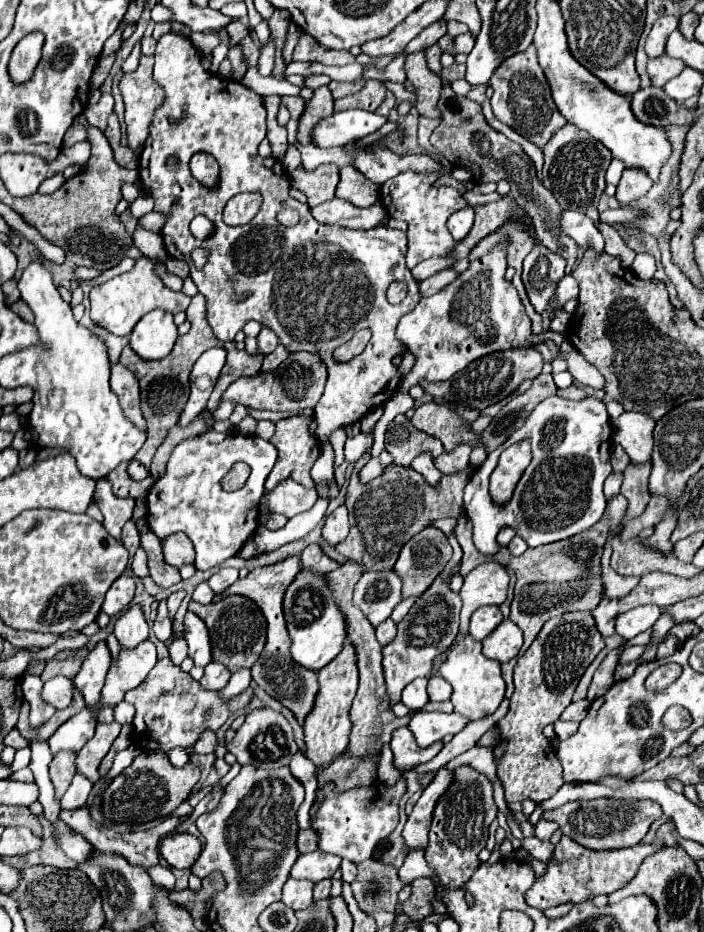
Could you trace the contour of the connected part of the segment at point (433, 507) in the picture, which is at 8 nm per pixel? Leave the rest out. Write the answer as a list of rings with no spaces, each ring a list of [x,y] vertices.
[[[365,454],[354,465],[349,485],[347,485],[347,497],[345,505],[349,509],[349,523],[351,531],[347,539],[337,545],[337,549],[351,561],[357,561],[367,567],[367,571],[387,571],[393,569],[401,547],[423,527],[427,527],[431,521],[441,517],[461,517],[463,511],[463,487],[467,485],[467,471],[455,473],[451,477],[441,479],[441,485],[433,489],[419,473],[415,473],[411,467],[399,467],[391,465],[385,469],[385,473],[371,483],[359,481],[359,471],[370,460],[371,454]]]

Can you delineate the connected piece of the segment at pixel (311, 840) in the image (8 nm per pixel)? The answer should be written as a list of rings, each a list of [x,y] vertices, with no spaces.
[[[309,827],[309,829],[305,829],[305,831],[299,831],[297,847],[299,847],[299,853],[315,851],[315,849],[317,849],[317,833],[315,833],[315,829]]]

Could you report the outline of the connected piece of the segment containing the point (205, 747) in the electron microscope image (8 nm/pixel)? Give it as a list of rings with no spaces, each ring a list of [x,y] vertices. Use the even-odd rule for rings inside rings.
[[[203,731],[195,743],[195,753],[213,753],[217,745],[217,737],[213,731]]]

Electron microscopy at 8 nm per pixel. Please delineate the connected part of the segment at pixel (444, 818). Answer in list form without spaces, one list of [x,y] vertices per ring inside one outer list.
[[[461,765],[453,773],[453,781],[447,787],[447,793],[439,797],[433,823],[429,831],[429,847],[425,851],[427,863],[439,875],[437,895],[447,889],[459,889],[479,867],[479,851],[487,843],[489,825],[497,817],[497,805],[493,801],[493,783],[469,765]]]

